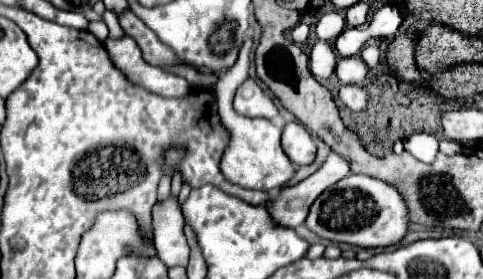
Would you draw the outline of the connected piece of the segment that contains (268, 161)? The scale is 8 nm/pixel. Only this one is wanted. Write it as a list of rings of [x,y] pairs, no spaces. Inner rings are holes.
[[[251,37],[245,39],[245,43],[239,51],[239,59],[223,77],[219,77],[215,87],[213,87],[213,93],[217,95],[217,103],[219,103],[221,121],[231,133],[231,141],[223,153],[223,159],[221,159],[221,171],[223,171],[227,181],[231,181],[243,189],[273,191],[273,189],[285,187],[295,175],[295,167],[291,165],[285,151],[281,149],[281,129],[277,129],[269,119],[249,119],[249,117],[237,115],[233,111],[235,92],[239,83],[243,83],[247,79],[251,45],[253,45],[253,39]]]

